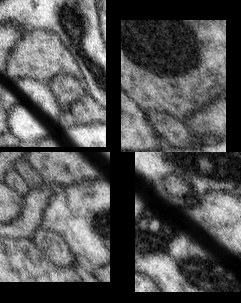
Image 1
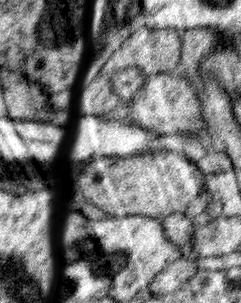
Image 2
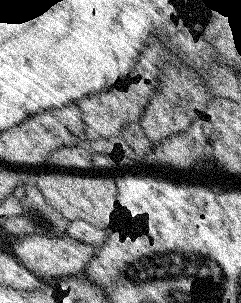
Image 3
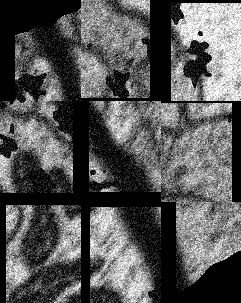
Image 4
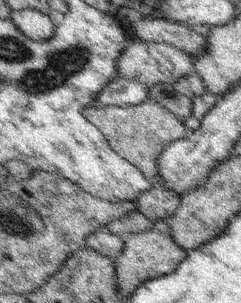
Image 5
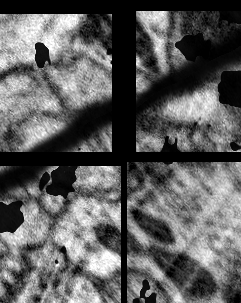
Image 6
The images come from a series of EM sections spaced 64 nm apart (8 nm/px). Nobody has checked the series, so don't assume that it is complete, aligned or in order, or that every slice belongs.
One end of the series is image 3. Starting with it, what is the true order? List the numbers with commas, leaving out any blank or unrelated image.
3, 5, 4, 6, 2, 1

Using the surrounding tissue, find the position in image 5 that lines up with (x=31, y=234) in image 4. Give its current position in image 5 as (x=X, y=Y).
(x=22, y=41)

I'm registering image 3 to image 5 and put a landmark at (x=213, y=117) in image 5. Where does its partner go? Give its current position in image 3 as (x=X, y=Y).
(x=0, y=186)

